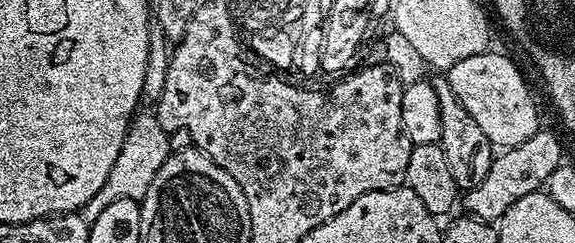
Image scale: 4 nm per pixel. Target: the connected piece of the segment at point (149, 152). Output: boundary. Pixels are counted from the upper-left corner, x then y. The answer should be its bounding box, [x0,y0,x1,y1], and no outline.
[79,111,171,225]

